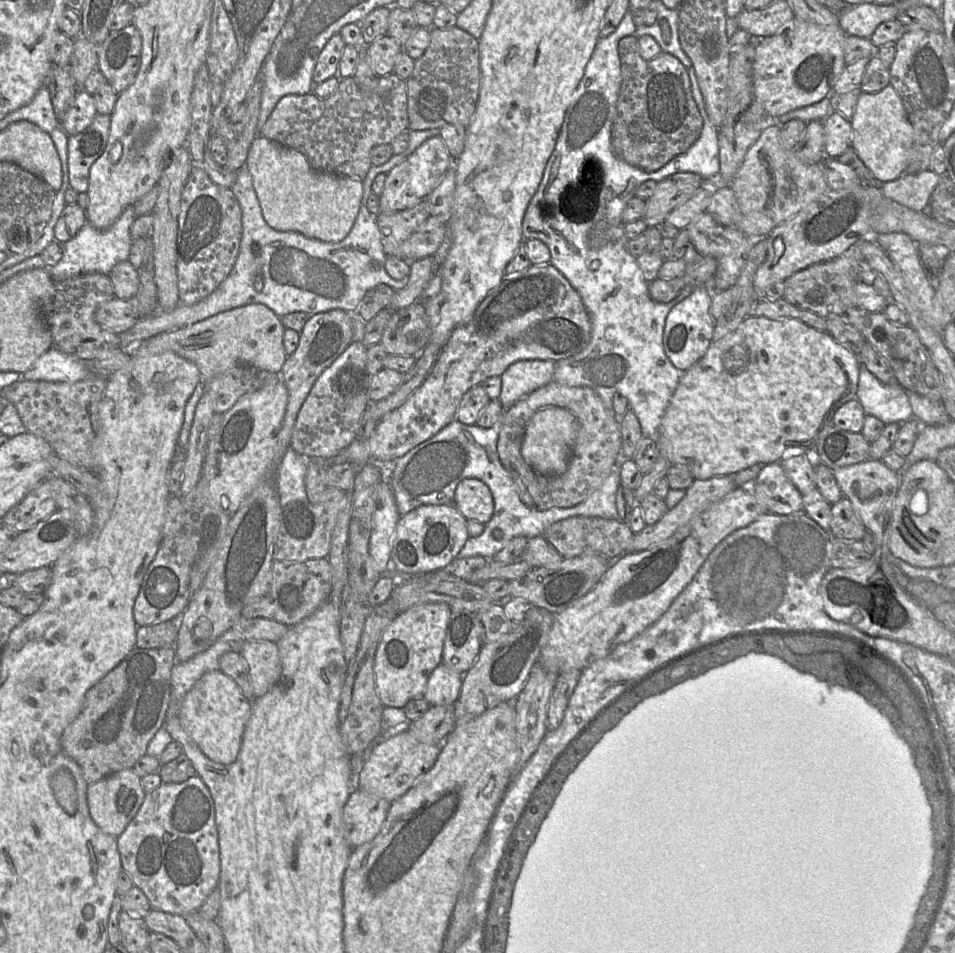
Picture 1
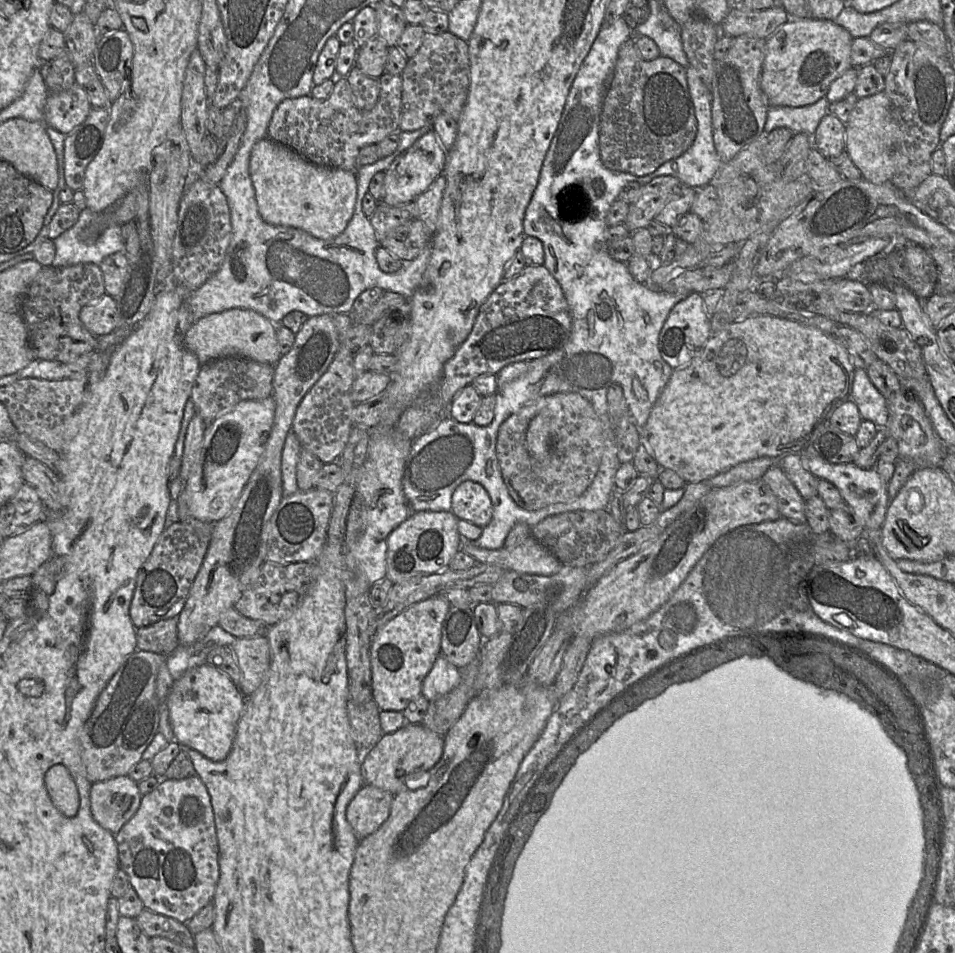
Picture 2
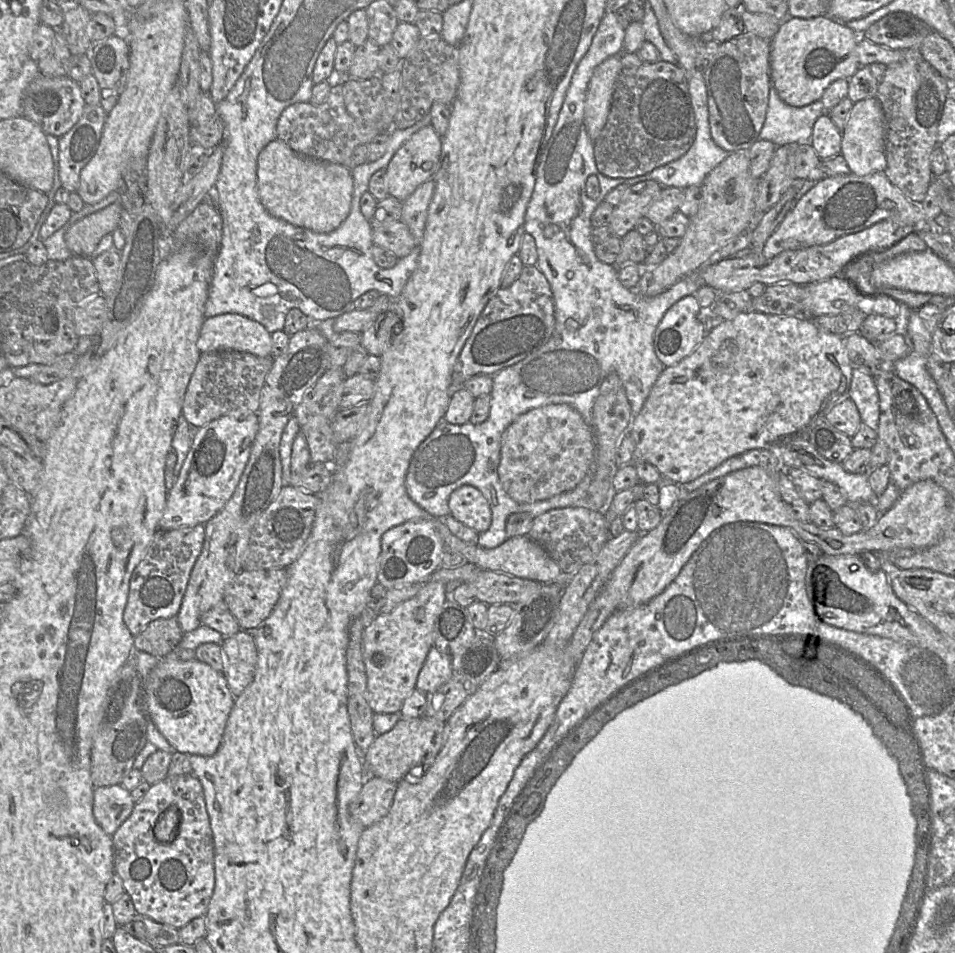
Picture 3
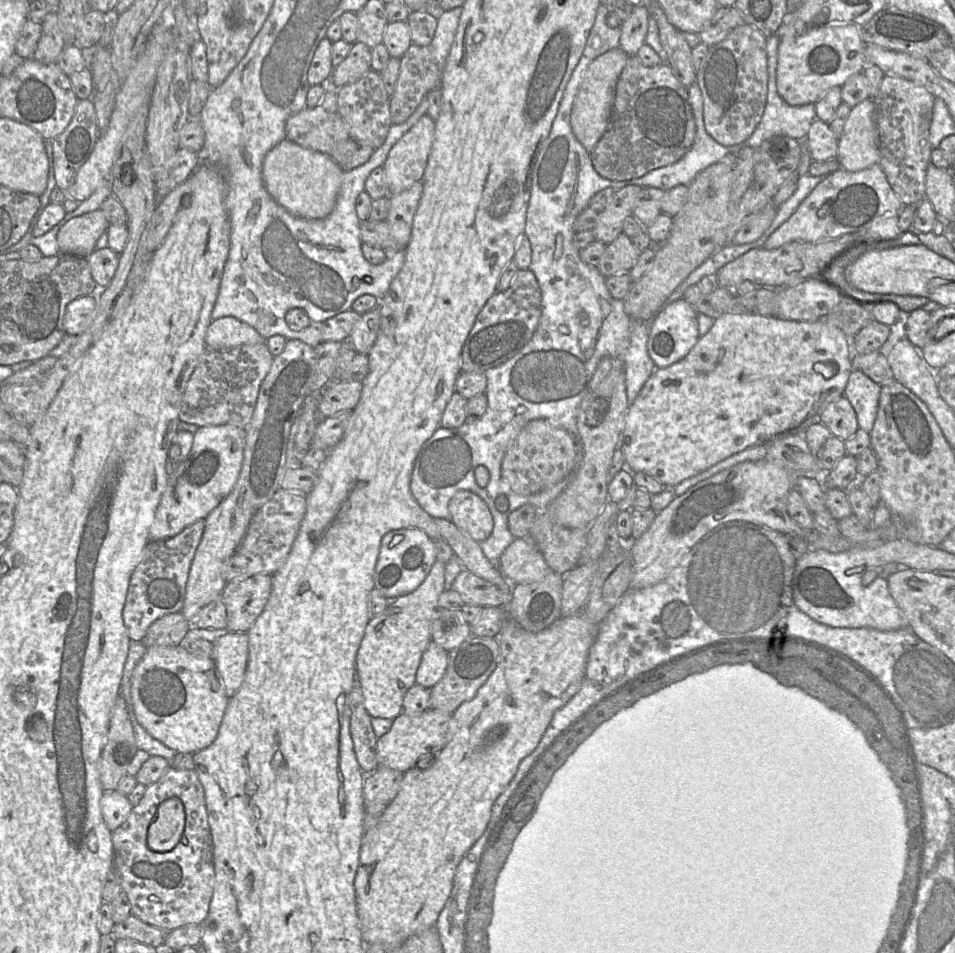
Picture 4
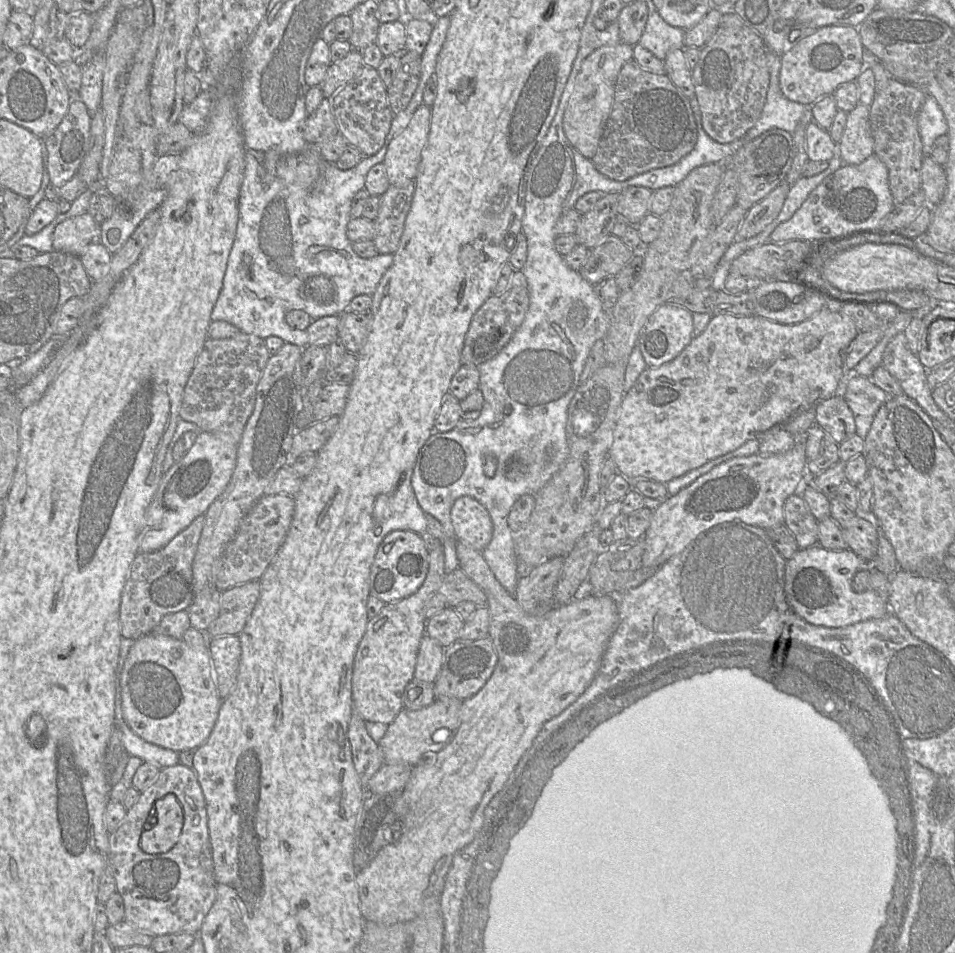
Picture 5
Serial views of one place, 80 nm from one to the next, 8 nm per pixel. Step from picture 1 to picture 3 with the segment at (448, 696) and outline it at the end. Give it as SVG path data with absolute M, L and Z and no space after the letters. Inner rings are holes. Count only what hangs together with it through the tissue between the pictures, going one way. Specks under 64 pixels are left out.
M435 646L427 655L418 675L416 689L424 694L434 692L445 684L452 675L451 657L440 652Z

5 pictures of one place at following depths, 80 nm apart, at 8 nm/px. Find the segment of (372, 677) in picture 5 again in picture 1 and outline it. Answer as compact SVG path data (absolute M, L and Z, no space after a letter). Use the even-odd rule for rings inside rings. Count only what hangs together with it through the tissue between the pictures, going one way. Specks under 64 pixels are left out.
M446 603L420 604L399 614L385 629L374 661L376 690L384 707L404 708L410 700L424 697L431 673L443 662L450 616Z

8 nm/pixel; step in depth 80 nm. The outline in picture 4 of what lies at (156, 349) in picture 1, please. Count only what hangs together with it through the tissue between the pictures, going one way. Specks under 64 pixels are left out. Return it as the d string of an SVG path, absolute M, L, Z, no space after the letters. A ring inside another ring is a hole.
M232 316L212 320L205 335L206 346L211 349L266 343L266 340L252 326Z

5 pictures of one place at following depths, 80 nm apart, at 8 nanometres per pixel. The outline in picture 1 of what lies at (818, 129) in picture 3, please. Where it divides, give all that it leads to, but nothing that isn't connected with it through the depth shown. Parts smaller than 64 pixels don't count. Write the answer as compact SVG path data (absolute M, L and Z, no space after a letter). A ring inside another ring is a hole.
M831 111L823 120L823 126L825 155L837 158L851 146L851 123L839 112Z

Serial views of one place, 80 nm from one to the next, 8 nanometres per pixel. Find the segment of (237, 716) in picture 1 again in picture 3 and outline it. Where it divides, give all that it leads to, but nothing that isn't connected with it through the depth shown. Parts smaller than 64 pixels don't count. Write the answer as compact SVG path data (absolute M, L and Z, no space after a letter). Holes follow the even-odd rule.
M159 659L146 679L142 694L149 720L174 751L202 756L211 756L219 749L234 702L224 674L197 659Z

